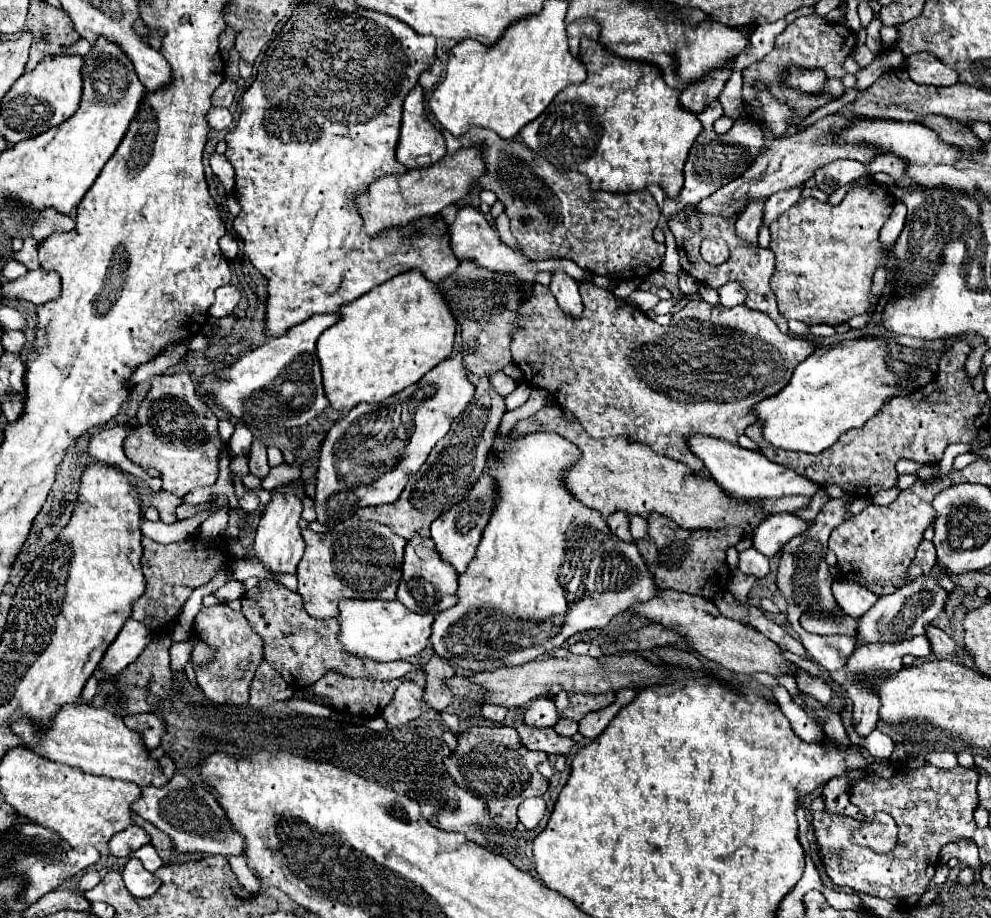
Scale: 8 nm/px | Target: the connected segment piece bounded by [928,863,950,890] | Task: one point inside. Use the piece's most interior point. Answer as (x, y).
(942, 870)

